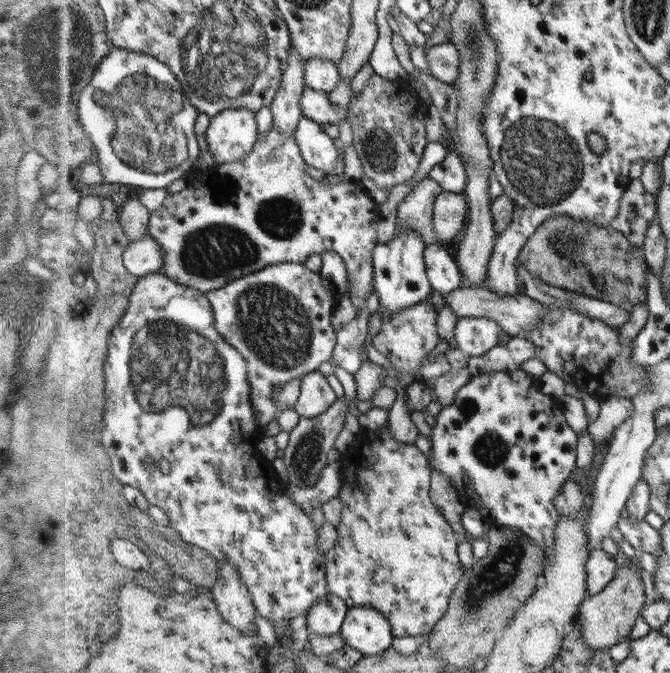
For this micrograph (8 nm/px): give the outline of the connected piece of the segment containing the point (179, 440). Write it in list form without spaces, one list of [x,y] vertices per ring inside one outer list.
[[[164,273],[142,277],[131,294],[130,306],[128,306],[128,310],[126,310],[126,316],[122,318],[122,322],[120,322],[120,324],[114,328],[114,332],[112,332],[110,352],[108,352],[108,360],[106,364],[109,412],[107,416],[108,427],[104,433],[103,443],[106,444],[108,454],[113,461],[112,472],[114,472],[115,476],[122,482],[125,482],[125,484],[129,484],[132,487],[140,489],[151,505],[163,509],[169,517],[170,525],[180,532],[179,536],[182,538],[183,544],[196,544],[199,547],[210,551],[210,553],[220,562],[223,562],[225,558],[231,562],[233,561],[233,564],[236,564],[240,568],[246,583],[248,583],[248,587],[250,587],[250,591],[252,591],[252,594],[254,595],[254,603],[256,603],[257,611],[260,615],[270,620],[273,625],[280,623],[280,621],[284,621],[284,619],[296,618],[296,616],[300,616],[302,613],[308,614],[310,607],[315,606],[315,604],[318,603],[318,599],[328,594],[326,568],[323,564],[326,558],[326,553],[320,554],[320,552],[318,552],[318,544],[316,544],[316,541],[320,539],[320,536],[318,536],[319,529],[317,529],[314,525],[310,517],[309,510],[296,505],[296,502],[289,496],[289,493],[287,492],[289,488],[288,483],[278,478],[278,474],[276,474],[276,470],[274,470],[272,464],[262,457],[262,452],[260,452],[260,442],[262,442],[262,439],[266,437],[266,433],[264,432],[264,429],[258,427],[256,423],[256,412],[254,412],[254,404],[252,404],[252,382],[250,380],[250,368],[248,366],[248,362],[246,358],[244,358],[243,353],[240,352],[240,350],[236,348],[231,341],[226,340],[223,334],[219,331],[215,308],[207,293],[190,285],[182,284]]]

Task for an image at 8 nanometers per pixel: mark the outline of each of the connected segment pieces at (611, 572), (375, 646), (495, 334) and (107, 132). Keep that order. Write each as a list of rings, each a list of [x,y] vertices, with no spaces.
[[[602,549],[589,553],[586,562],[586,592],[584,598],[598,594],[615,579],[617,565],[612,556]]]
[[[371,606],[350,607],[340,633],[345,646],[362,652],[366,657],[388,650],[394,639],[384,613]]]
[[[462,317],[454,329],[454,346],[468,357],[482,356],[499,344],[502,334],[502,326],[496,320]]]
[[[115,47],[100,63],[82,96],[86,98],[79,103],[83,124],[95,137],[96,160],[106,183],[132,184],[143,189],[168,188],[176,180],[185,179],[186,172],[200,158],[202,146],[195,133],[200,107],[196,107],[171,65],[156,56]]]

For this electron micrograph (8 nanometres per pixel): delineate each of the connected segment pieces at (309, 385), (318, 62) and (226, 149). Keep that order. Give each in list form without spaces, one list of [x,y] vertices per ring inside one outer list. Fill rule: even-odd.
[[[319,370],[309,372],[308,376],[303,378],[302,395],[296,410],[301,418],[316,418],[322,412],[326,412],[336,399],[336,394],[328,384],[326,376]]]
[[[316,57],[307,61],[306,79],[310,89],[329,94],[339,87],[341,79],[338,62]]]
[[[228,109],[212,118],[206,138],[215,162],[226,164],[244,159],[260,140],[260,126],[254,109]]]

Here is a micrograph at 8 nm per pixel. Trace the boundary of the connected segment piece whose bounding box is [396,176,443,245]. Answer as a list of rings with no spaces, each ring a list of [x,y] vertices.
[[[429,176],[422,179],[397,207],[396,231],[415,230],[427,245],[439,244],[433,228],[433,206],[442,185]]]

